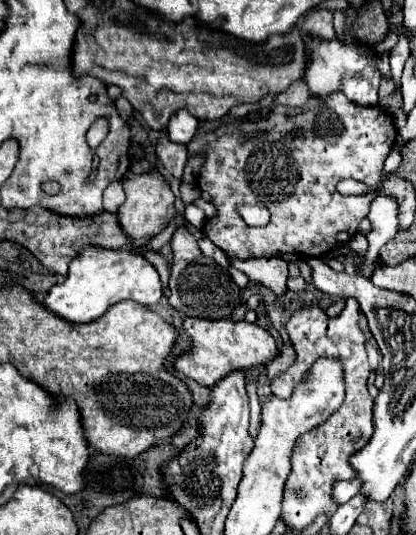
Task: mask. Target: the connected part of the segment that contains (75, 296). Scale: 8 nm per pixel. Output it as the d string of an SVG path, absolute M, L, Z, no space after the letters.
M87 247L83 249L69 265L65 283L53 285L43 301L47 309L59 317L75 323L87 323L101 317L111 305L133 299L141 305L155 305L161 299L161 281L155 267L139 253L121 251L121 249L101 249Z

